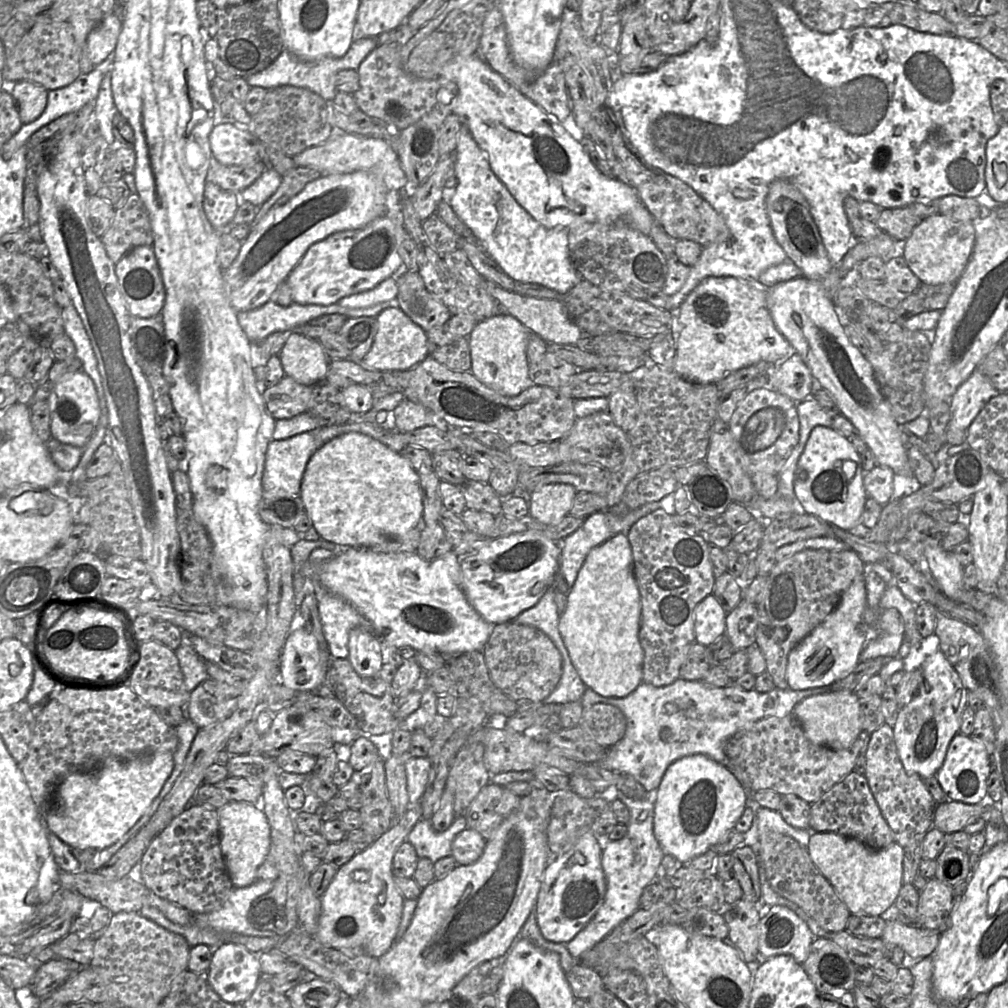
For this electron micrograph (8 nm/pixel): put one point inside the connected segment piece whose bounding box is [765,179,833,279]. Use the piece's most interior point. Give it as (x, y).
(793, 226)

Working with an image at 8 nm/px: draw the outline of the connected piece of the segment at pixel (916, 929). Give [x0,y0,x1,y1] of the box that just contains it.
[881,921,941,968]

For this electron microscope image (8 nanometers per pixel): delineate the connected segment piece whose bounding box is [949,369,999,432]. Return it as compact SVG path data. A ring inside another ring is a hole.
M975 369L950 399L949 426L966 432L989 399L998 393L990 379Z

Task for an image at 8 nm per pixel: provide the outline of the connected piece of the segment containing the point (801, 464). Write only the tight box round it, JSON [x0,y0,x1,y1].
[794,426,867,531]

